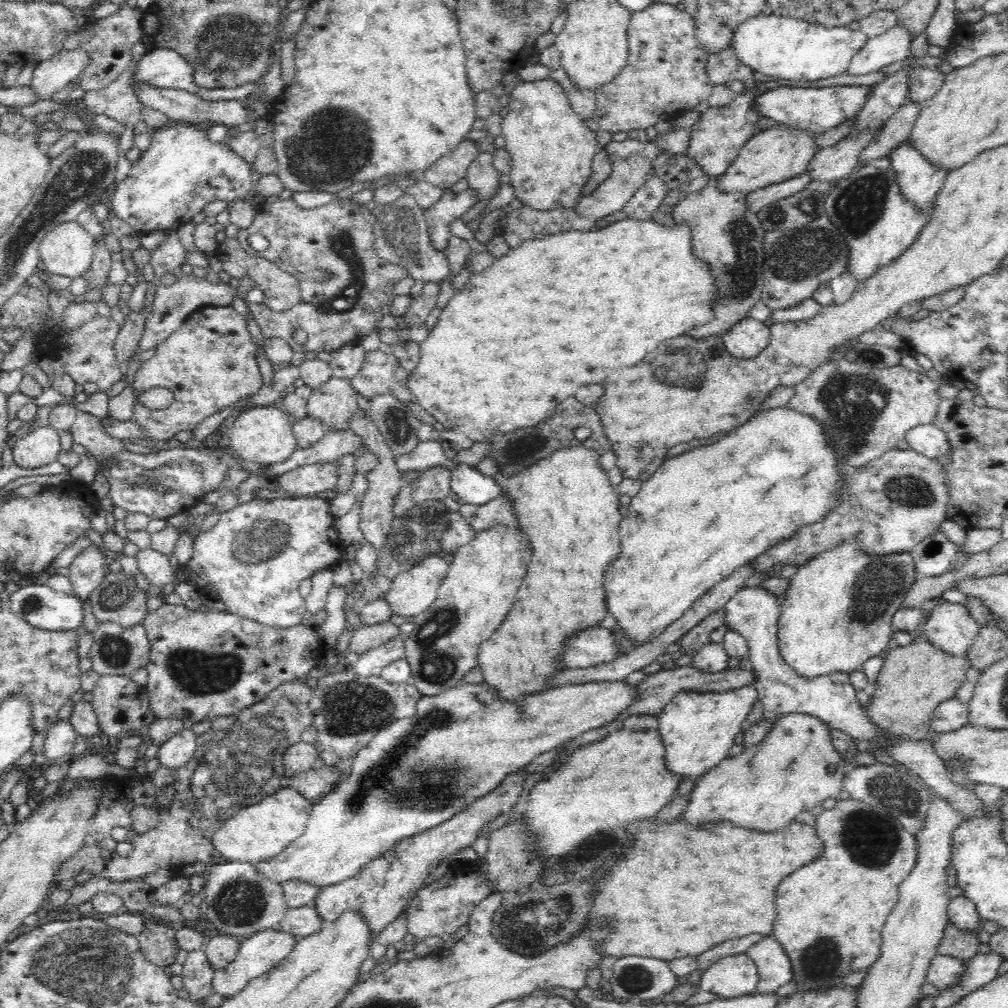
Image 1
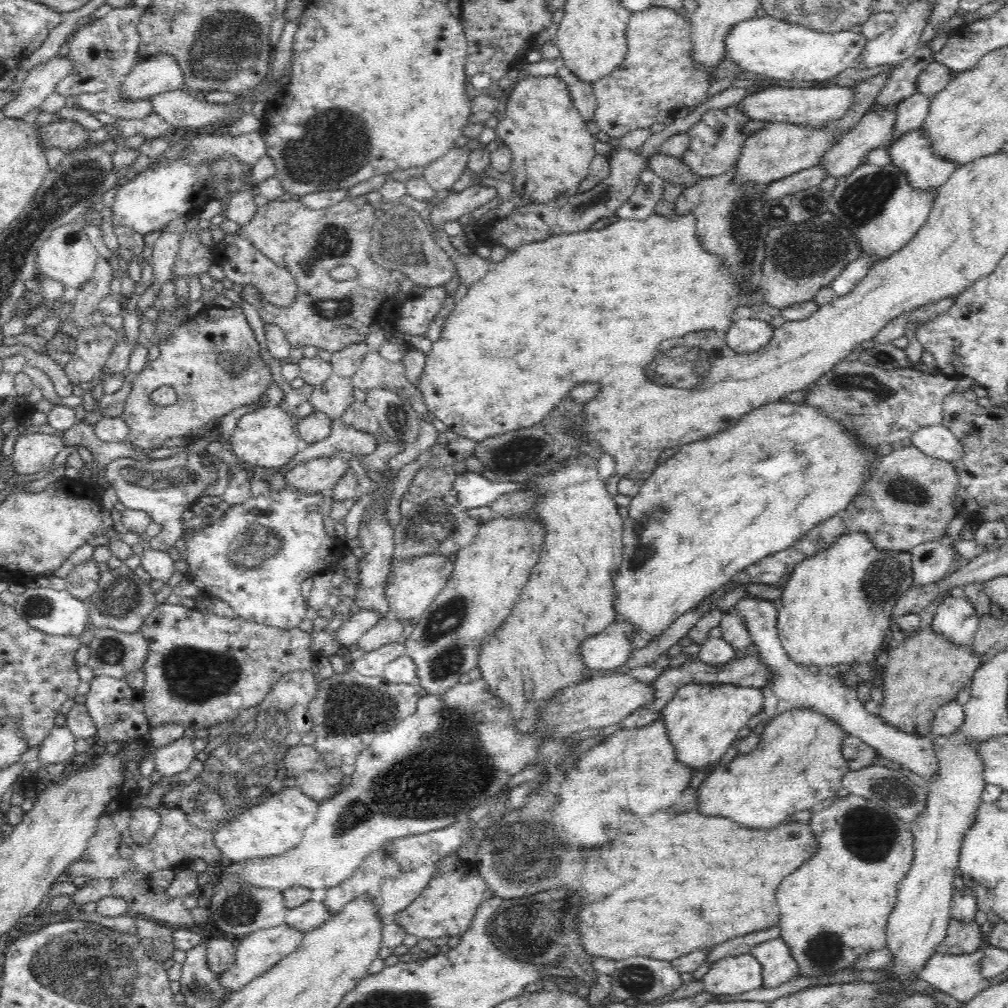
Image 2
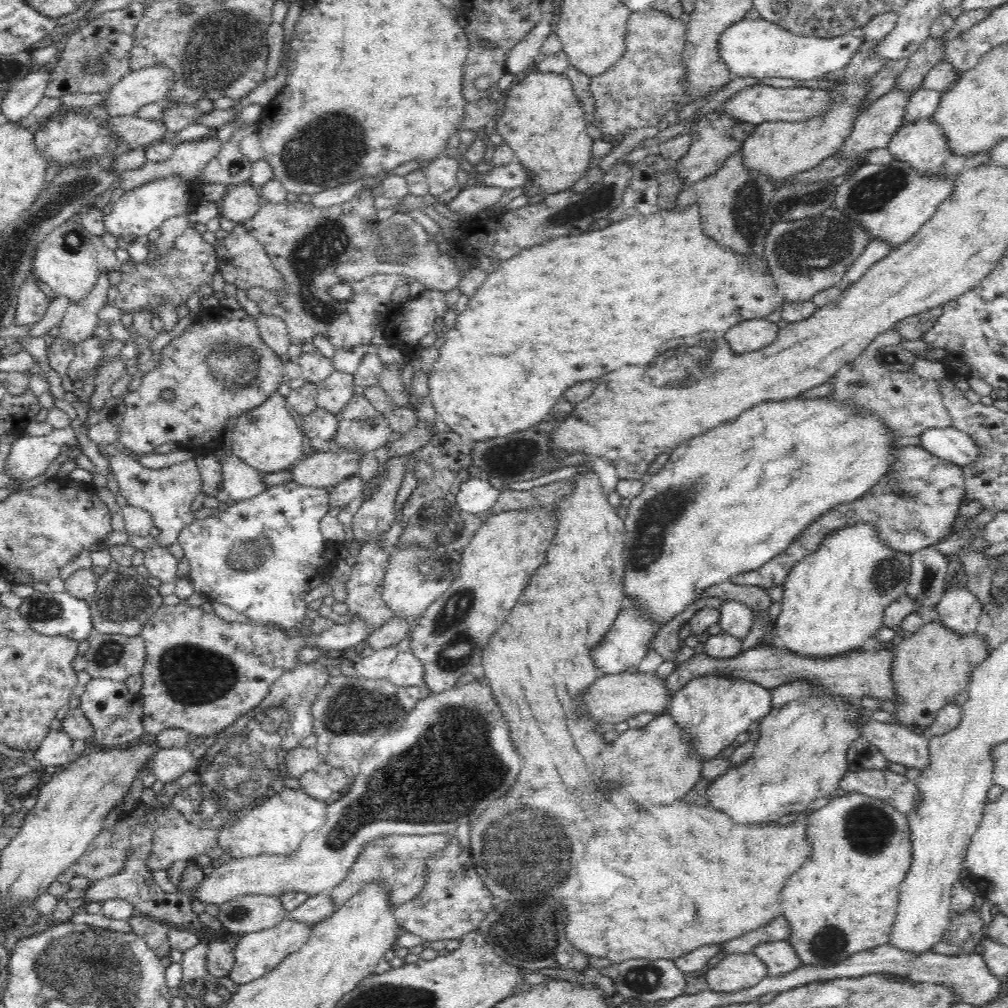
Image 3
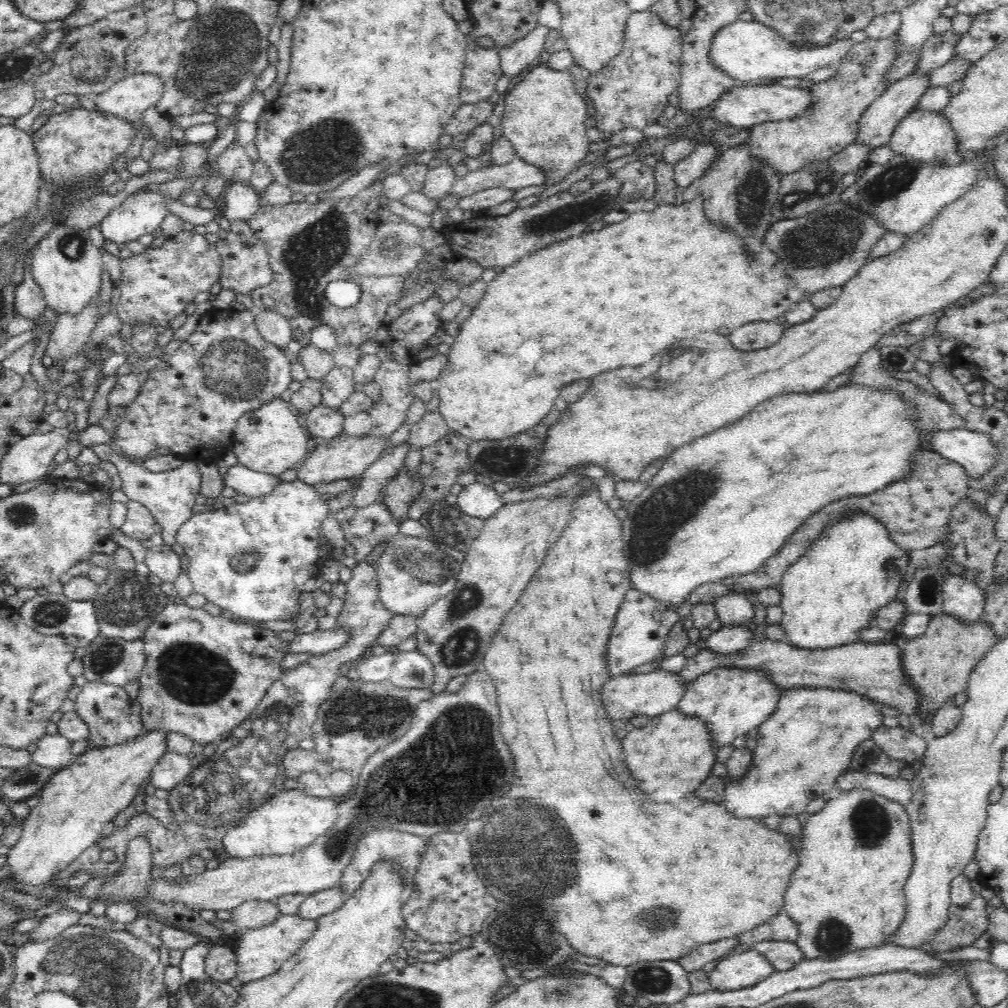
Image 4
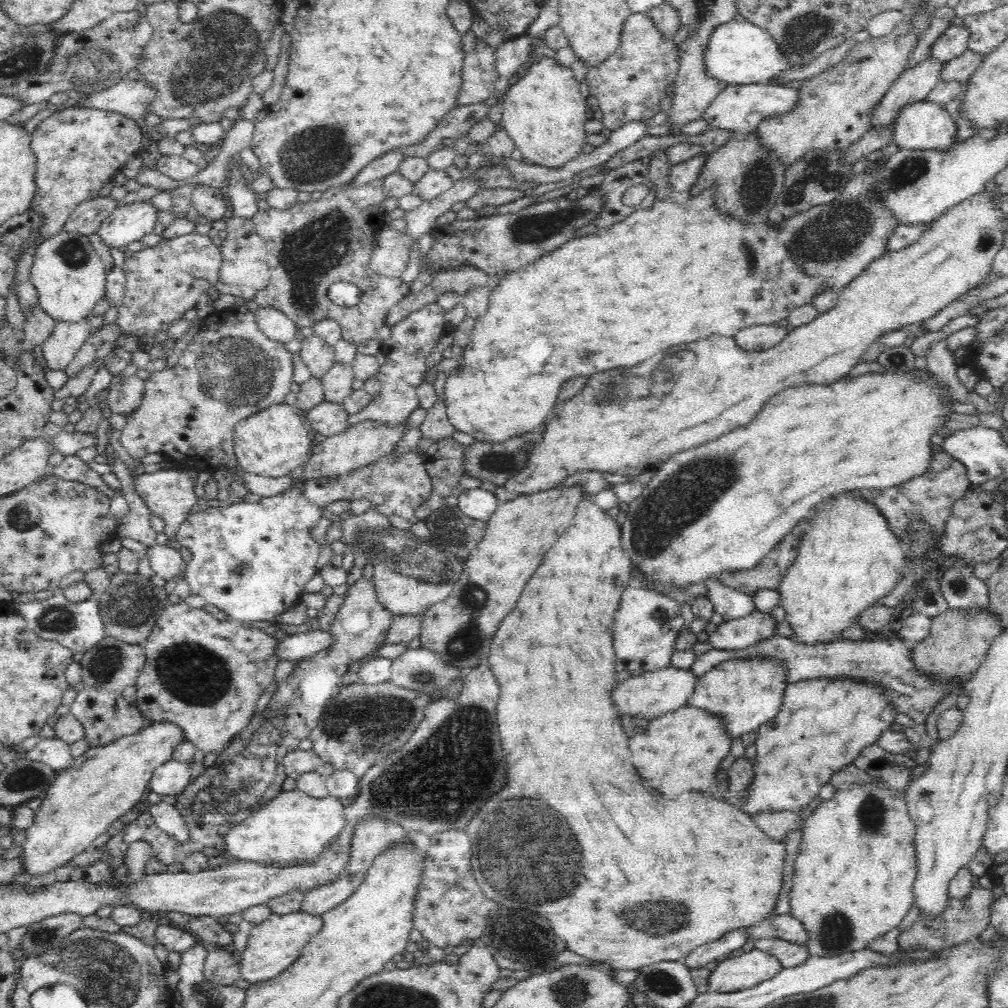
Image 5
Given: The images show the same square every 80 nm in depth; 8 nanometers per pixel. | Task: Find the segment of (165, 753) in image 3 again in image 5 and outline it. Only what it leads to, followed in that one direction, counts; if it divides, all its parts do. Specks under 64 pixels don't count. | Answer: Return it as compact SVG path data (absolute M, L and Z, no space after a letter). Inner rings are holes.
M174 756L168 762L164 762L154 770L150 788L156 794L178 794L186 788L190 782L191 765L190 762L184 762Z

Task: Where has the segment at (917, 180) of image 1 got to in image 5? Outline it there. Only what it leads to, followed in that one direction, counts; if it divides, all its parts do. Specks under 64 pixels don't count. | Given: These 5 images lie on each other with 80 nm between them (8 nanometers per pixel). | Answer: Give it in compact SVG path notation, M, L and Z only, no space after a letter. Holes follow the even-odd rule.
M921 100L905 106L897 115L892 124L892 140L898 150L935 150L944 151L953 146L956 142L960 125L956 119L952 119L950 114L939 103L931 100Z

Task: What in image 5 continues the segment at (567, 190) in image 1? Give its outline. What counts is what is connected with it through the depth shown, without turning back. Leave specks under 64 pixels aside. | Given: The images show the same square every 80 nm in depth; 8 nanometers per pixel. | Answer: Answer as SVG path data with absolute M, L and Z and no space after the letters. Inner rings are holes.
M552 58L534 62L528 74L507 90L500 126L514 141L517 155L524 161L547 167L563 167L574 160L586 142L587 100L580 93L570 67L562 67Z

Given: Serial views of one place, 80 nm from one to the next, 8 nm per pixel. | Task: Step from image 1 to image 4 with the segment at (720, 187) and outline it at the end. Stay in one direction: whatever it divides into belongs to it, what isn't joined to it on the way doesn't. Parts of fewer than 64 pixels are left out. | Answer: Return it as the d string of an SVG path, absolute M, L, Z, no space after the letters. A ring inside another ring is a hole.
M896 35L881 39L867 38L852 46L836 67L837 73L811 88L813 105L804 116L751 126L747 142L752 159L768 164L783 177L798 172L814 161L826 161L854 143L858 120L866 108L887 89L884 74L897 57L892 49L894 40Z

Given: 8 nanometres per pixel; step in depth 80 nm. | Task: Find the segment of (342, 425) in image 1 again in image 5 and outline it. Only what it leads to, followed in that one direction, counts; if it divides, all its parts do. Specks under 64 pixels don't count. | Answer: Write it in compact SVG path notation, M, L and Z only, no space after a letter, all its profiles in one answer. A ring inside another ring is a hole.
M335 362L332 368L319 379L324 391L324 400L342 404L354 390L352 389L355 380L353 365Z

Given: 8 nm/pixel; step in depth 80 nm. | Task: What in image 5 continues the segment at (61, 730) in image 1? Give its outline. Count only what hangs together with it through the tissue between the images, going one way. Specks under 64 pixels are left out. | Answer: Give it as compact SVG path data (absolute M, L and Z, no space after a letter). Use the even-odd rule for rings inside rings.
M56 736L41 738L30 752L26 752L26 758L48 765L57 772L72 766L75 761L71 756L70 744Z

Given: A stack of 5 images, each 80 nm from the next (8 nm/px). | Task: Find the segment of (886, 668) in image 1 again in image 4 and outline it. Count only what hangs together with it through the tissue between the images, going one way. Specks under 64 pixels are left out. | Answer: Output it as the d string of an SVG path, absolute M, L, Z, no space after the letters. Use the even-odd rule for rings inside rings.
M934 615L924 632L908 639L900 650L903 676L919 700L916 716L922 720L923 717L933 717L940 708L951 704L957 694L966 691L971 672L995 644L994 631L990 625L978 622L964 625L948 615Z

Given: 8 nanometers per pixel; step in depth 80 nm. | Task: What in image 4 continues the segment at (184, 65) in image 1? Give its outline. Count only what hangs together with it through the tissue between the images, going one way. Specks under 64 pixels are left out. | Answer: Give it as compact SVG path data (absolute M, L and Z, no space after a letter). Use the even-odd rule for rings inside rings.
M159 74L126 75L108 90L93 96L97 108L125 120L143 120L144 111L162 98L164 81Z

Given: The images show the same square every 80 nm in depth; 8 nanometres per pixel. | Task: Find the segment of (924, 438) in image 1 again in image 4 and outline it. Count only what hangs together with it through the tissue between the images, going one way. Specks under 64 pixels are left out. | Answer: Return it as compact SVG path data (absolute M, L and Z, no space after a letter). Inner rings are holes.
M966 428L938 429L928 432L928 435L930 451L960 463L972 479L980 479L984 474L996 470L996 451L988 435Z

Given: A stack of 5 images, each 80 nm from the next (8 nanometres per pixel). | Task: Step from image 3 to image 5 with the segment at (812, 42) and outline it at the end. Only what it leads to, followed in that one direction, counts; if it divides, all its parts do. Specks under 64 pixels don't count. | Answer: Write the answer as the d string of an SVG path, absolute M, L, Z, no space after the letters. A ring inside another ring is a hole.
M735 18L712 31L704 58L705 70L709 76L729 85L766 84L770 78L780 76L789 69L785 54L767 30L746 20L736 21Z

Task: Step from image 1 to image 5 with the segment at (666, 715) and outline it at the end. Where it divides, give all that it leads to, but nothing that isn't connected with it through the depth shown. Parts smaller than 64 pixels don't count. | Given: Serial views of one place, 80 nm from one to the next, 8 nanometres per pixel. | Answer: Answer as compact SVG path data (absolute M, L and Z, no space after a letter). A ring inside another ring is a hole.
M732 659L721 662L713 670L698 678L691 698L687 702L689 708L715 712L726 720L727 731L734 738L757 731L759 726L770 722L780 713L787 688L787 664L776 659Z

